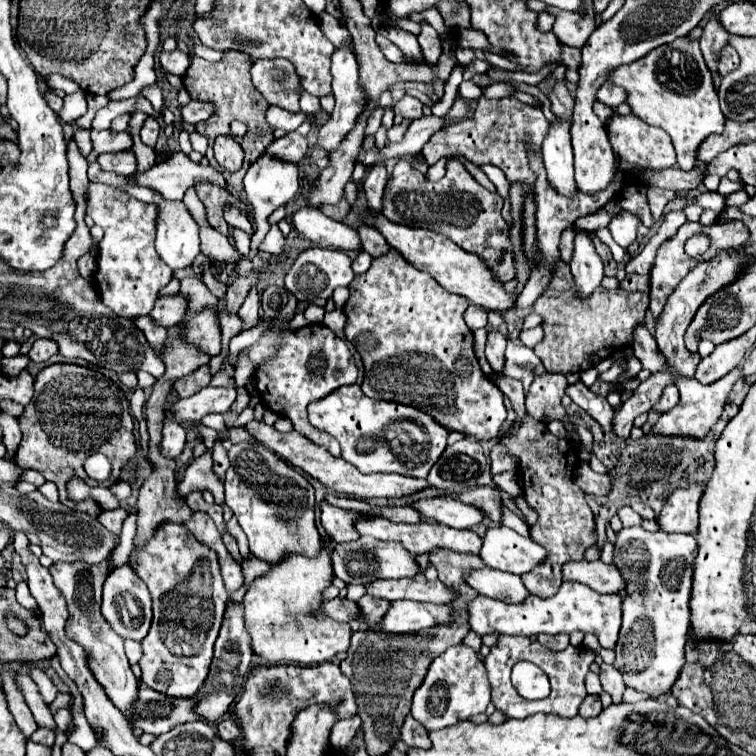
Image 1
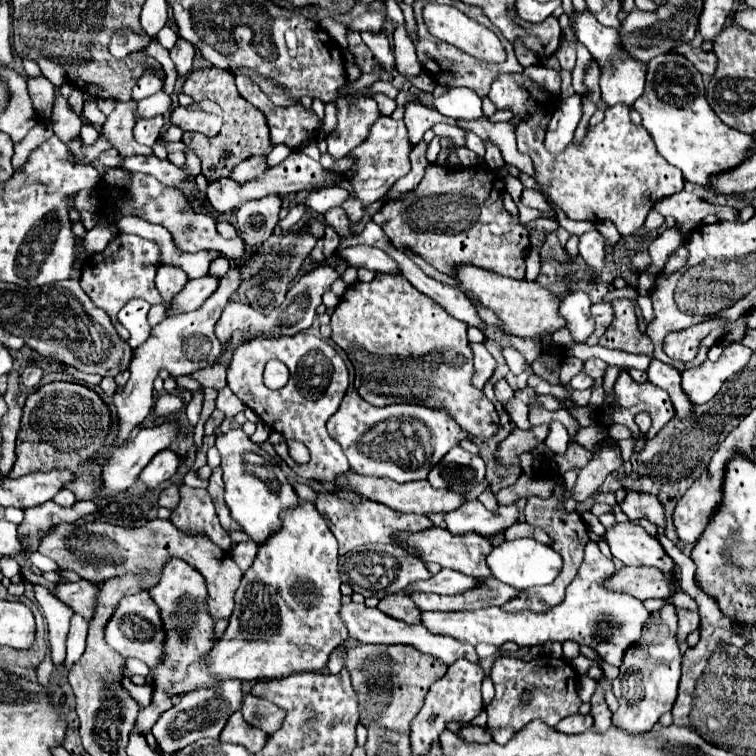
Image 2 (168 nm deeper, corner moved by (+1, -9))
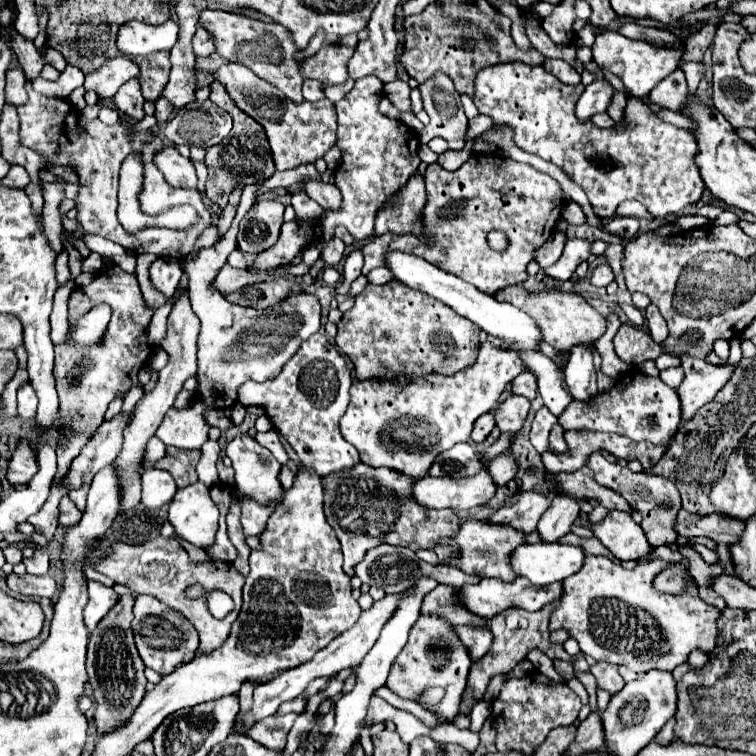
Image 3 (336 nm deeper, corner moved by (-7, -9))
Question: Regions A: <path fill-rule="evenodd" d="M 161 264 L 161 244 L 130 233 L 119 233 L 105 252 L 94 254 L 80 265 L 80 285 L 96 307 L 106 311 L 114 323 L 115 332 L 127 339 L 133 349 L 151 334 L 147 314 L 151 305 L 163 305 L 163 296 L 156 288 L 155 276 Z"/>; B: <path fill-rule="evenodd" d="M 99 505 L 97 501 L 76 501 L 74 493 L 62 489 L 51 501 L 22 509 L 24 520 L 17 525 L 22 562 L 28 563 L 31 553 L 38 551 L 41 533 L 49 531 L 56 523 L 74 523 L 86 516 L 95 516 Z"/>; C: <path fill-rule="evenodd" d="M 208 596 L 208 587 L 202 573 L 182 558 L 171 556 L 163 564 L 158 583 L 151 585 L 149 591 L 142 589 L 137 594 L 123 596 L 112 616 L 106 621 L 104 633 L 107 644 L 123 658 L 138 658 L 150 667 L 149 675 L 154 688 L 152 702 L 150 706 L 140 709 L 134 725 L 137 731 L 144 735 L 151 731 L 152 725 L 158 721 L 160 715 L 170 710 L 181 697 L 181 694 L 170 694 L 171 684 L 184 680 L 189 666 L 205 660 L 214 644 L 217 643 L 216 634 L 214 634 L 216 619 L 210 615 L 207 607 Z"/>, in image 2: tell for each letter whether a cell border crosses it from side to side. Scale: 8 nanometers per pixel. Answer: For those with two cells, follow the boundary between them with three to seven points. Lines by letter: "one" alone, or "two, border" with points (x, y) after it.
A: two, border (151, 304), (141, 298), (131, 299), (117, 313), (117, 319), (129, 333), (128, 339)
B: two, border (51, 501), (65, 507), (77, 501)
C: two, border (149, 591), (149, 597), (158, 608), (163, 635), (161, 646), (162, 659), (150, 667)

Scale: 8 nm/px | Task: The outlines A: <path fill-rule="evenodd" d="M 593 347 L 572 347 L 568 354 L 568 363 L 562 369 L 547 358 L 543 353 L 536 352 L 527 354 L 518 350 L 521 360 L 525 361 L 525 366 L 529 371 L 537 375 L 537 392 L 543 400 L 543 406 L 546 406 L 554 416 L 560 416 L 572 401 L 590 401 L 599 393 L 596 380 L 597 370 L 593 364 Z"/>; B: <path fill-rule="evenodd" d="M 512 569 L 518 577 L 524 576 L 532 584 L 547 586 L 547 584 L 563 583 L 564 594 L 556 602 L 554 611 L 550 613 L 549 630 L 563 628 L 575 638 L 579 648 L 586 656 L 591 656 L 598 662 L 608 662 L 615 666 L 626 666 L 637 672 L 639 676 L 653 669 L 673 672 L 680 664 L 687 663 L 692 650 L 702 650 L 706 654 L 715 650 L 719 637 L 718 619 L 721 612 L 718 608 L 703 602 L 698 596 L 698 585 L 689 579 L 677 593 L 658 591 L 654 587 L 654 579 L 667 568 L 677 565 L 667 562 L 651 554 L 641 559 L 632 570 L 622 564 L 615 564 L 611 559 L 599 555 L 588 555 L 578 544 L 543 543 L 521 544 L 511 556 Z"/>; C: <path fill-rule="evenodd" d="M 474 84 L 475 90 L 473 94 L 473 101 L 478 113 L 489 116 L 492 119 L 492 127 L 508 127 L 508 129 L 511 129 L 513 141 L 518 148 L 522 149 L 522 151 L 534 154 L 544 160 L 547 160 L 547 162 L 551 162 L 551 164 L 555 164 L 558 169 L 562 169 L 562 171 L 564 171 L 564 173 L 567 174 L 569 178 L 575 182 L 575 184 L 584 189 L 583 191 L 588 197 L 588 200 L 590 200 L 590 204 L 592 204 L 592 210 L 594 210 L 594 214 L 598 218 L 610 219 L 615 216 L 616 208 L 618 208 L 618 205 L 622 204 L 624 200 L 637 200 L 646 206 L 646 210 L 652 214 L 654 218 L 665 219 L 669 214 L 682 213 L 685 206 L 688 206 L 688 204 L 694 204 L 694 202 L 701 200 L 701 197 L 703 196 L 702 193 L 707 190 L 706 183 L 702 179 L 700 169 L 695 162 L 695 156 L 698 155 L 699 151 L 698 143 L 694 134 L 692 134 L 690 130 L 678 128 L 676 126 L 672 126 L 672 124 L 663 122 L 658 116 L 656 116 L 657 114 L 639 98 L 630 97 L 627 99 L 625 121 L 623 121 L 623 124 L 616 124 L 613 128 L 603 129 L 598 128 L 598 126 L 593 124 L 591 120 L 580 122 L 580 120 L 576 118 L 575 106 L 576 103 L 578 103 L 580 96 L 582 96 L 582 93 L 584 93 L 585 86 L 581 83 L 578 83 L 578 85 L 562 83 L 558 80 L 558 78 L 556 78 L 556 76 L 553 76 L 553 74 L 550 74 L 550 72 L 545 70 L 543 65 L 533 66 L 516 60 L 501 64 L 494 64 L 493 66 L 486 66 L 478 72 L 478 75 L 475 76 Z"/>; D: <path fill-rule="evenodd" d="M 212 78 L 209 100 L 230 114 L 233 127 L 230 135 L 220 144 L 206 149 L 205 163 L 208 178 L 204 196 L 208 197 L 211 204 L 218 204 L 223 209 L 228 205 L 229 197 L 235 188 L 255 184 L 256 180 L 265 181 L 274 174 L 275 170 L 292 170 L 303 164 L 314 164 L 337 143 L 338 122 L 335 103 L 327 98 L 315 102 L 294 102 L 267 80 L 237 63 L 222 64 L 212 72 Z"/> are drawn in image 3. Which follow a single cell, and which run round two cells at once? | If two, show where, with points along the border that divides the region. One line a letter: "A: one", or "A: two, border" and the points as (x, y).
A: two, border (562, 369), (564, 386), (573, 400)
B: two, border (587, 556), (580, 569), (563, 582)
C: one
D: two, border (213, 81), (217, 81), (225, 89), (229, 98), (261, 127), (269, 145), (275, 169)

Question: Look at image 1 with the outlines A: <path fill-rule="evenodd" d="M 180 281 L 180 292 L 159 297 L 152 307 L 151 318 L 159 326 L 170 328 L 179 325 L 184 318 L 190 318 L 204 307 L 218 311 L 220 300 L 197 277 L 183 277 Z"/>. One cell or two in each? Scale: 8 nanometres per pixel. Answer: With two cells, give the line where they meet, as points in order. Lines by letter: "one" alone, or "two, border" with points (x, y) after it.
A: two, border (180, 292), (187, 296), (186, 317)

